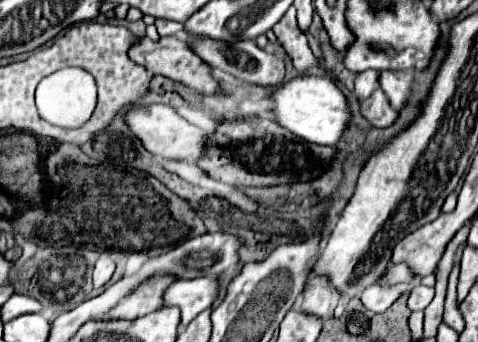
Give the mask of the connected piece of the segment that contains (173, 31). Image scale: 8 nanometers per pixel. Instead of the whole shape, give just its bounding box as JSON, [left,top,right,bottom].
[156,19,184,35]

